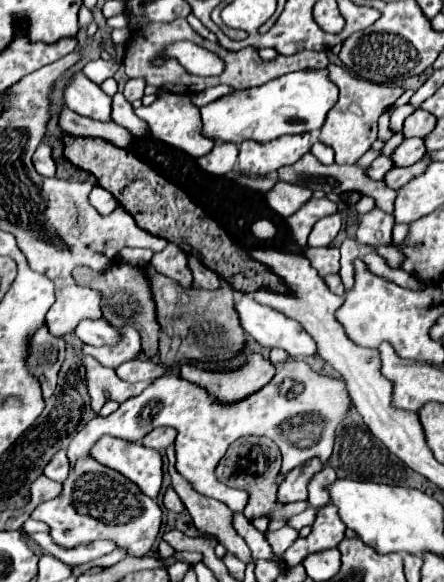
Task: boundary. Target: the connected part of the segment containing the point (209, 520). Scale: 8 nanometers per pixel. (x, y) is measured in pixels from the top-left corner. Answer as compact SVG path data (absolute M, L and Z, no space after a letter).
M174 447L168 449L168 461L170 461L168 471L170 471L170 477L172 477L172 487L178 493L178 497L182 499L188 513L192 515L194 525L204 535L216 537L232 555L236 555L246 565L254 563L246 541L232 527L232 511L224 503L220 503L212 497L198 495L192 489L192 485L188 481L184 481L184 477L180 477L180 473L174 469Z

